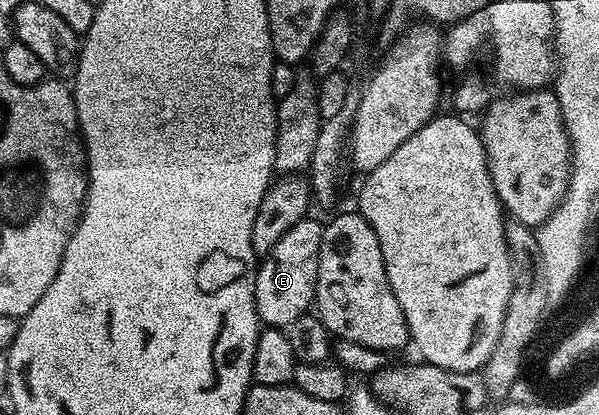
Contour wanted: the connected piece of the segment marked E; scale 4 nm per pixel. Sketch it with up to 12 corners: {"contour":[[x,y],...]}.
{"contour":[[323,224],[285,230],[255,274],[260,321],[286,330],[315,303]]}

